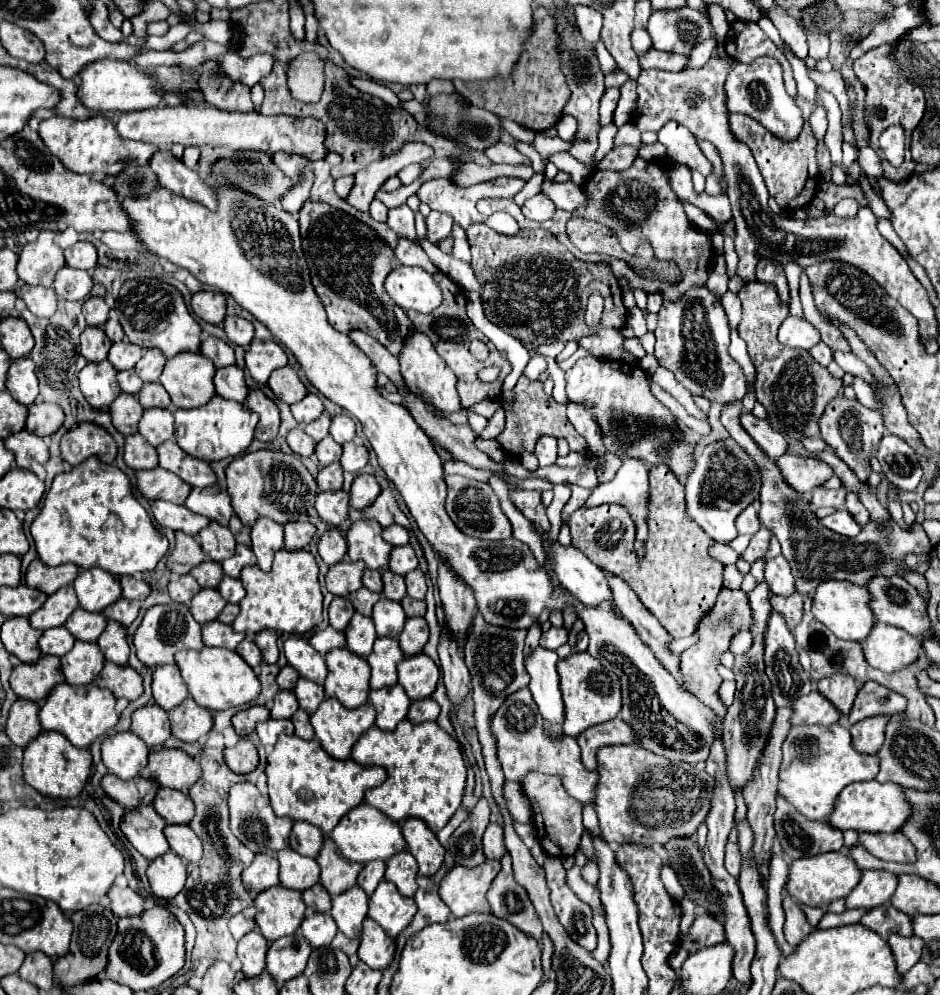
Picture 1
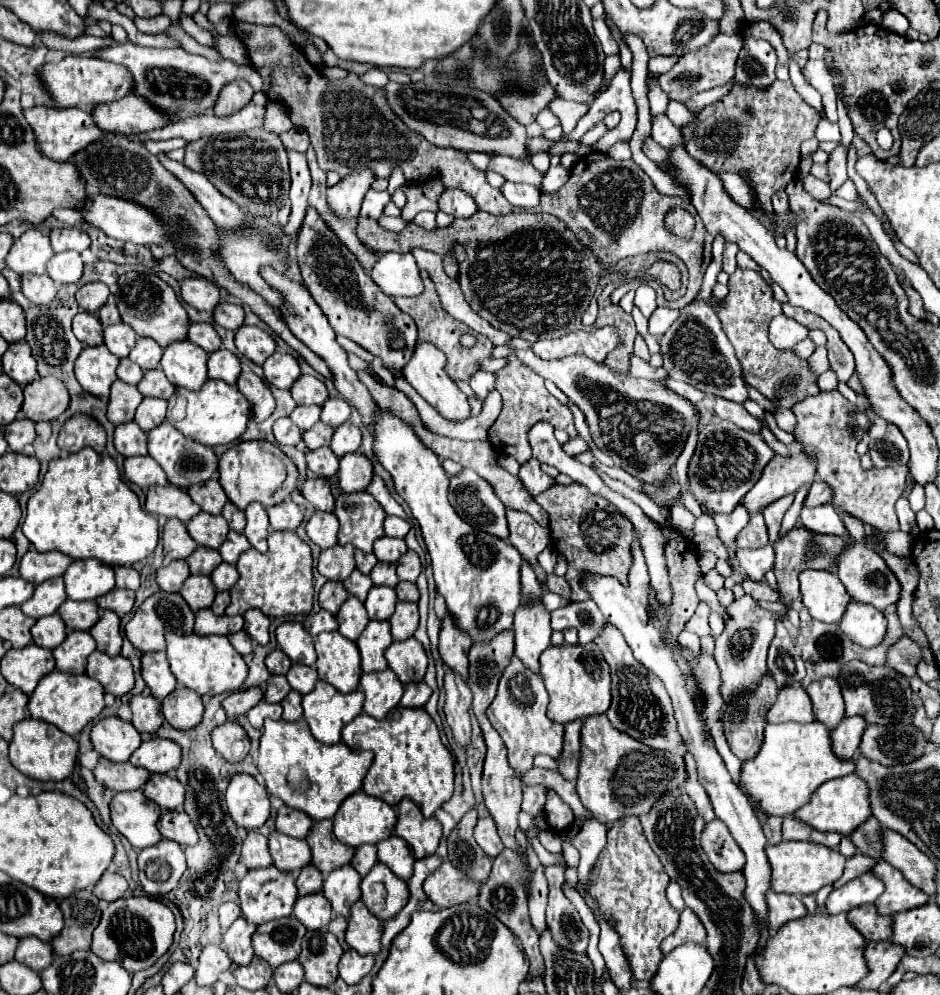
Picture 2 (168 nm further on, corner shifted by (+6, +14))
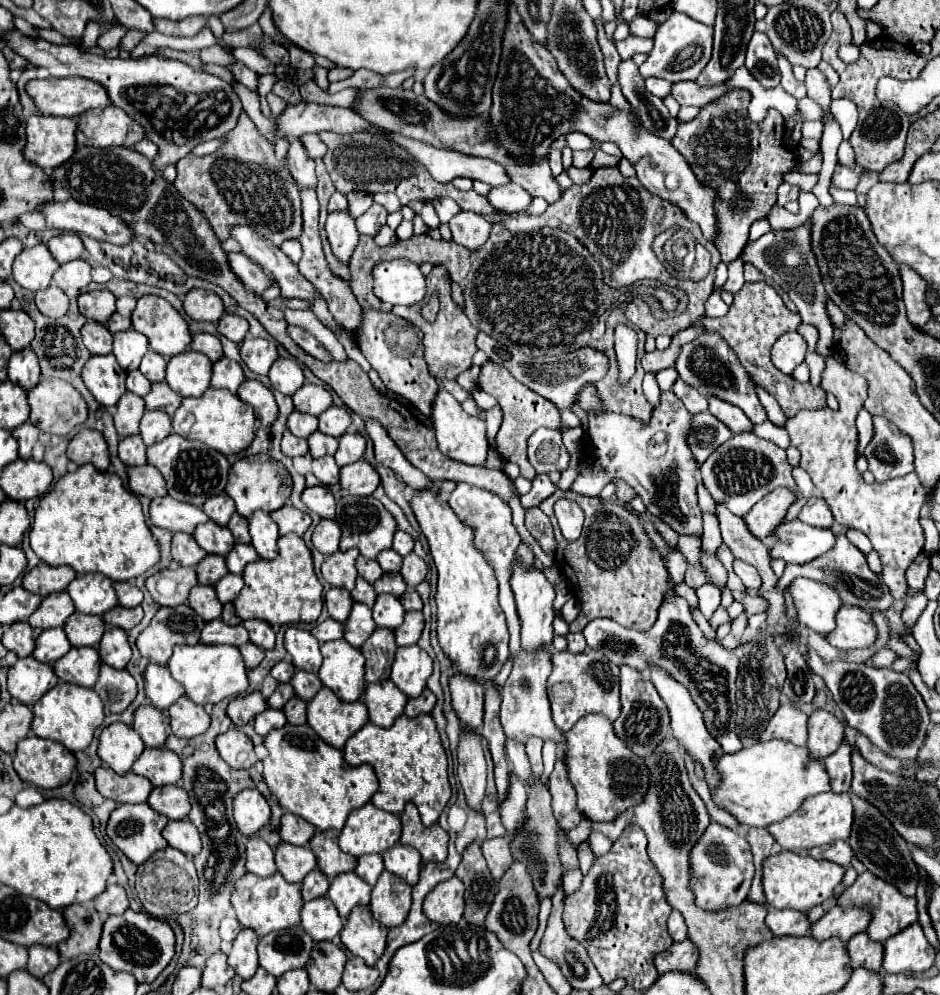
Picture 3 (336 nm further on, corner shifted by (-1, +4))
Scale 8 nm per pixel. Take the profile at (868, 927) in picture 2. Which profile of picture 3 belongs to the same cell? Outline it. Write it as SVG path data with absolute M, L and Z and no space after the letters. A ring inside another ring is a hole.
M859 933L847 941L847 953L851 959L851 969L865 967L869 971L879 973L883 961L883 945L871 941L867 933Z

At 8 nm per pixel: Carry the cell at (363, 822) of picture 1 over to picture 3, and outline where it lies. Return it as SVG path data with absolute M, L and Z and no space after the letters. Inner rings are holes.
M367 803L347 817L347 823L339 835L339 847L353 855L369 855L369 853L383 853L401 837L401 823L399 817L377 809L373 803Z

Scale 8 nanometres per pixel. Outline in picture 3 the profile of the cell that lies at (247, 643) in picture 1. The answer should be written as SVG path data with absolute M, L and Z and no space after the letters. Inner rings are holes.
M245 643L243 647L239 647L239 651L241 651L243 659L245 659L247 669L255 669L263 661L263 651L253 643Z

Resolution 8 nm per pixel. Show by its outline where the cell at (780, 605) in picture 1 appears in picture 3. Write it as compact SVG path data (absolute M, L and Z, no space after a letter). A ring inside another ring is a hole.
M743 595L739 601L743 603L747 617L751 617L751 615L761 613L761 611L767 609L767 601L763 597L759 597L759 595Z

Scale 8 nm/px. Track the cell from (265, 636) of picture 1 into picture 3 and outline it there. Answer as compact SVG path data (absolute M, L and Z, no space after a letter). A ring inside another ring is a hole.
M253 619L253 621L243 621L243 627L249 631L249 641L255 643L257 647L263 649L273 649L275 645L275 633L269 623Z

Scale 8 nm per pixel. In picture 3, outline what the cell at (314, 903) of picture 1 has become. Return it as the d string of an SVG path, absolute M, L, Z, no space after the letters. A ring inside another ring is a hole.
M313 869L301 883L301 893L303 893L303 899L305 901L311 901L315 897L323 897L327 895L327 889L329 889L329 879L319 871L319 869Z

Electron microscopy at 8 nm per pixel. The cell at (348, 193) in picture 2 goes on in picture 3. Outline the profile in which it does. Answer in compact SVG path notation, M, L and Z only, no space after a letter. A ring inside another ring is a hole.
M349 211L341 213L329 213L325 223L327 239L331 243L331 251L341 263L349 263L353 249L357 247L359 233L355 227L355 219L349 215Z

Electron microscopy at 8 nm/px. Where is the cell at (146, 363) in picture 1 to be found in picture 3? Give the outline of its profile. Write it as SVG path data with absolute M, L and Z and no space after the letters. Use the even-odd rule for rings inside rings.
M149 351L143 361L141 361L141 367L139 371L151 381L151 383L159 383L159 381L165 381L165 365L167 365L167 359L155 351Z

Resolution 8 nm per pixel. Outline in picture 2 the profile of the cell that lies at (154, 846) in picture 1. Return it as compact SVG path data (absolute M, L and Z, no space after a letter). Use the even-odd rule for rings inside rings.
M142 791L116 793L110 801L110 811L114 827L132 843L132 847L152 847L162 839L156 829L162 809L146 799Z

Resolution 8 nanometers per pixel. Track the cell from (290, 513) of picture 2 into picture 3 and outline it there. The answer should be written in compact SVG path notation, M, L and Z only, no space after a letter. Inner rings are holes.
M283 505L279 511L273 511L269 515L279 525L281 535L287 535L287 533L303 535L307 531L307 527L311 525L311 517L307 513L295 509L293 505Z

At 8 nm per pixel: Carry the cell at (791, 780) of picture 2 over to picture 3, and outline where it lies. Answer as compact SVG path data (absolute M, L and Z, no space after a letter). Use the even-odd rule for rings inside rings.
M779 739L755 743L731 755L723 753L715 767L721 783L711 789L713 803L749 827L769 827L797 811L807 797L831 791L823 763L811 761L805 747L795 747Z

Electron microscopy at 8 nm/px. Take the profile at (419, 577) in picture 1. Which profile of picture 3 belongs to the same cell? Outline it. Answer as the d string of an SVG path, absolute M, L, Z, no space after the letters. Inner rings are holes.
M409 553L407 557L403 557L403 567L401 567L401 575L405 579L405 583L409 587L415 587L419 585L425 575L427 575L427 565L421 557L417 557L415 553Z

